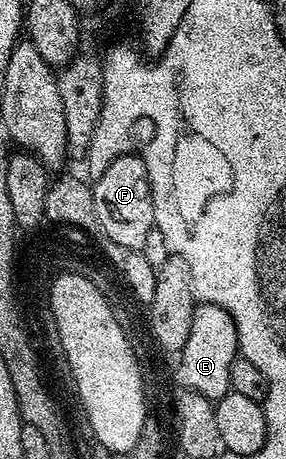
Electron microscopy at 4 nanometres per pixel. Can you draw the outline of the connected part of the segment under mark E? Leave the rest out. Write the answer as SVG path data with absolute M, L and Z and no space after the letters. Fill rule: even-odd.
M200 302L193 313L193 326L189 329L187 351L177 375L180 382L203 394L209 400L218 401L231 390L229 369L239 355L237 327L233 317L221 305Z

